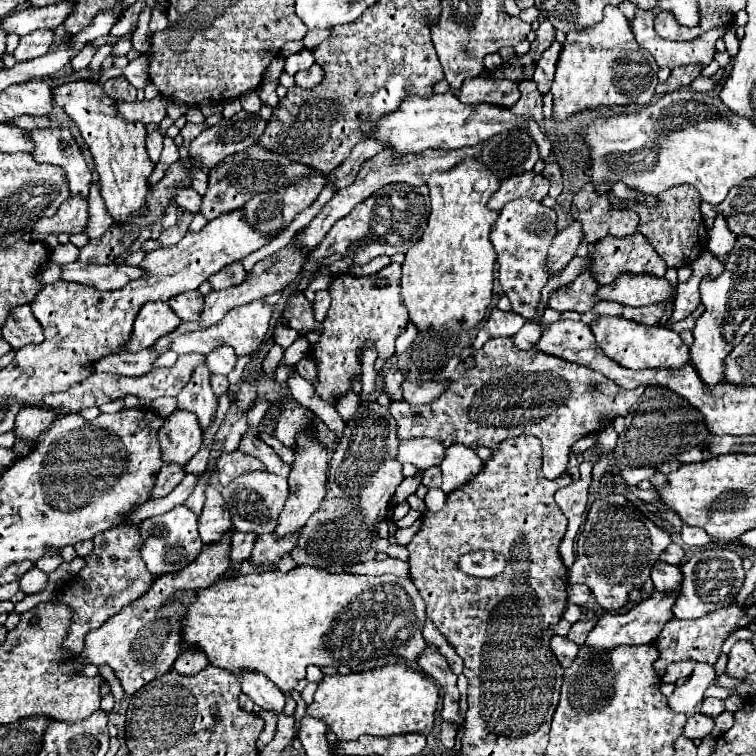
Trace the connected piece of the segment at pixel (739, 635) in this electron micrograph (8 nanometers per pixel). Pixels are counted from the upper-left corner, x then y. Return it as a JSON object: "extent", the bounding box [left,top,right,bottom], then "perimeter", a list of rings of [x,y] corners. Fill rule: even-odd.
{"extent":[722,628,753,655],"perimeter":[[[742,628],[731,634],[722,645],[722,652],[728,655],[732,646],[736,641],[739,640],[750,640],[753,636],[753,633],[746,628]]]}

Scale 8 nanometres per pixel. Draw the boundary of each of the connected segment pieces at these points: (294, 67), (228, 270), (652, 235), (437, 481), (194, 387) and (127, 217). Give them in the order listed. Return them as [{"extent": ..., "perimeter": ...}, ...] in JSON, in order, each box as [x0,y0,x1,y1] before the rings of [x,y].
[{"extent":[284,49,314,75],"perimeter":[[[302,49],[302,51],[298,51],[298,53],[294,53],[294,55],[290,55],[290,57],[286,59],[284,71],[290,73],[290,75],[296,75],[298,71],[304,71],[304,69],[308,69],[308,67],[312,67],[312,65],[314,65],[314,55],[312,55],[312,51],[310,51],[310,49]]]},{"extent":[208,261,246,289],"perimeter":[[[238,261],[238,263],[232,263],[232,265],[224,267],[216,275],[212,275],[212,279],[208,279],[208,281],[210,281],[212,289],[228,289],[228,287],[240,285],[244,281],[244,277],[246,277],[246,271],[244,271],[242,263]]]},{"extent":[610,185,706,267],"perimeter":[[[680,185],[670,187],[668,191],[658,195],[660,203],[658,207],[648,209],[644,204],[637,200],[619,200],[610,193],[610,201],[614,208],[625,209],[629,208],[636,211],[640,218],[638,231],[642,235],[648,237],[648,241],[654,245],[654,249],[658,251],[658,255],[664,259],[664,263],[668,267],[682,267],[688,265],[690,261],[694,261],[704,249],[706,249],[706,227],[702,223],[700,217],[700,195],[694,187],[690,185]]]},{"extent":[422,467,442,489],"perimeter":[[[430,467],[430,469],[426,469],[426,471],[424,471],[424,477],[422,477],[422,485],[426,485],[428,489],[440,487],[440,485],[442,485],[440,467]]]},{"extent":[176,363,216,431],"perimeter":[[[206,363],[196,367],[190,383],[176,395],[176,401],[178,407],[194,411],[200,419],[200,427],[204,431],[208,429],[208,423],[212,423],[212,415],[216,415],[216,395],[210,387],[210,373]]]},{"extent":[54,81,154,223],"perimeter":[[[90,81],[66,83],[54,89],[54,101],[74,119],[80,127],[84,141],[88,143],[96,169],[100,175],[100,189],[106,211],[114,223],[132,223],[148,211],[148,193],[152,191],[148,177],[154,171],[154,163],[146,151],[146,129],[144,123],[128,123],[116,115],[114,101],[108,99],[100,85]]]}]

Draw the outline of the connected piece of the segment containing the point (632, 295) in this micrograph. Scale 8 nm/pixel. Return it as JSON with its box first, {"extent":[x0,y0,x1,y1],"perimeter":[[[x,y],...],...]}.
{"extent":[596,273,676,307],"perimeter":[[[624,273],[616,277],[616,283],[600,287],[596,295],[604,301],[618,301],[628,307],[644,307],[676,299],[676,287],[666,277]]]}

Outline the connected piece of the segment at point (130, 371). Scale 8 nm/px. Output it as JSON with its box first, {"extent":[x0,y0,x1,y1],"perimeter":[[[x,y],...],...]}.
{"extent":[92,351,156,375],"perimeter":[[[120,351],[116,355],[104,355],[104,359],[92,363],[94,373],[116,373],[116,375],[142,375],[146,373],[156,357],[150,351],[126,353]]]}

